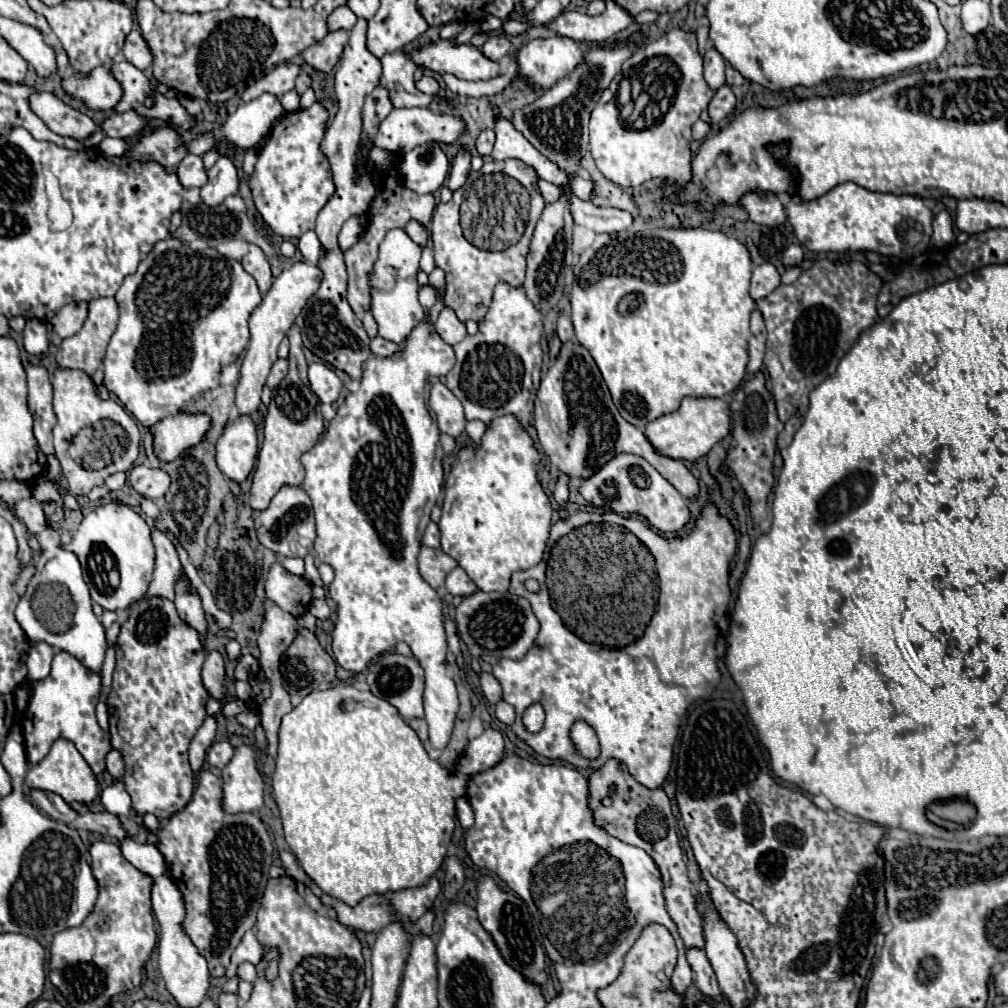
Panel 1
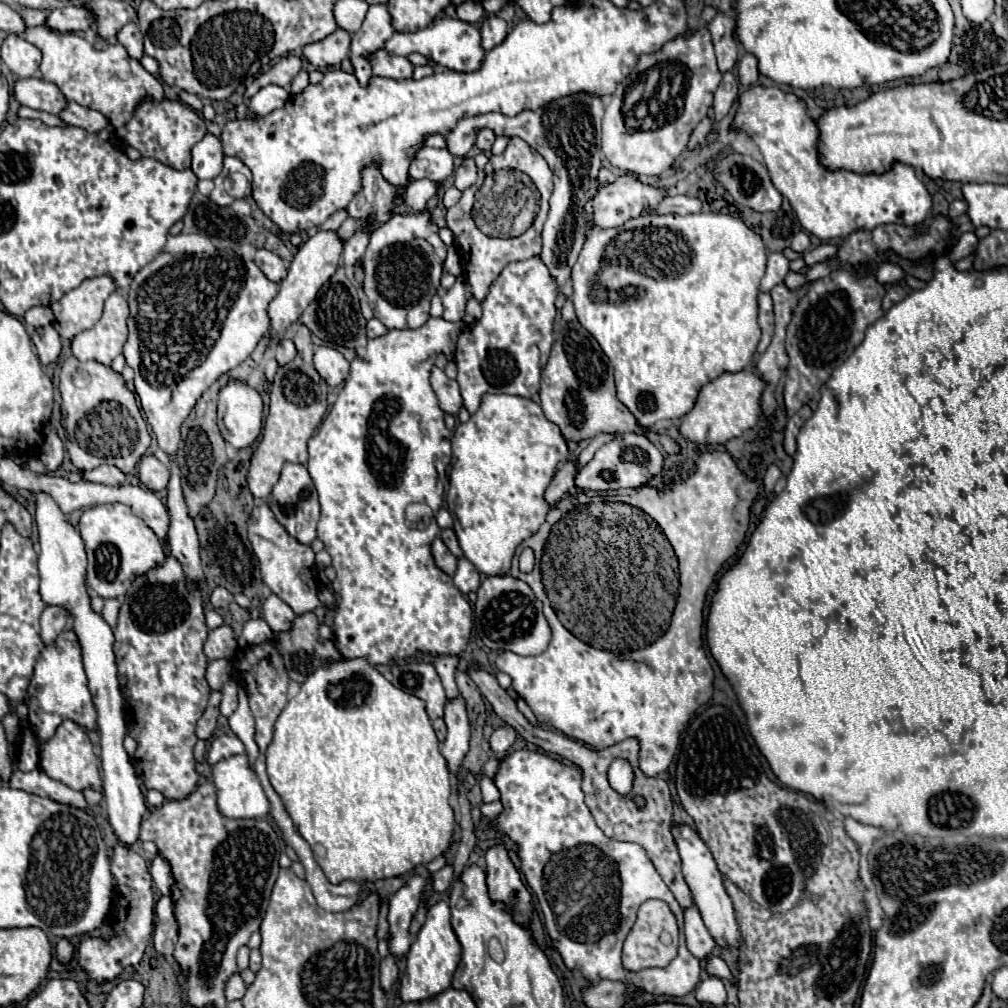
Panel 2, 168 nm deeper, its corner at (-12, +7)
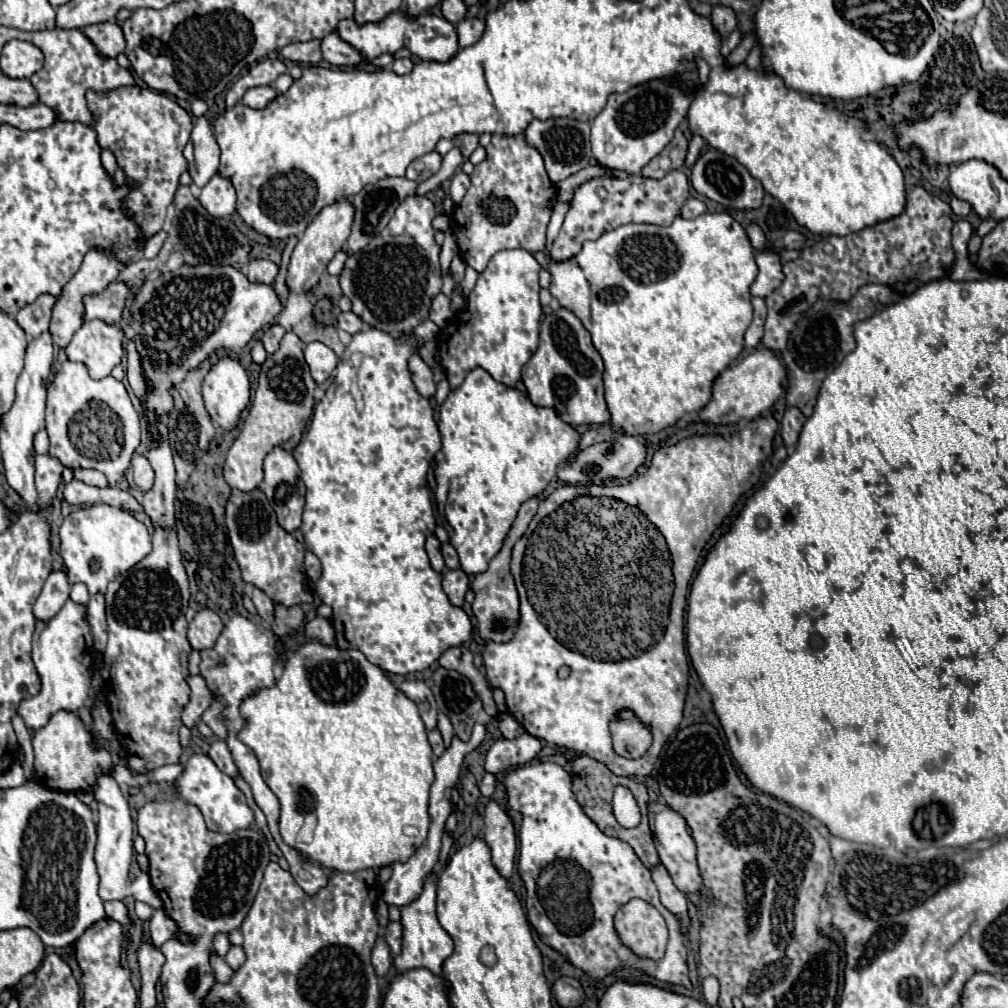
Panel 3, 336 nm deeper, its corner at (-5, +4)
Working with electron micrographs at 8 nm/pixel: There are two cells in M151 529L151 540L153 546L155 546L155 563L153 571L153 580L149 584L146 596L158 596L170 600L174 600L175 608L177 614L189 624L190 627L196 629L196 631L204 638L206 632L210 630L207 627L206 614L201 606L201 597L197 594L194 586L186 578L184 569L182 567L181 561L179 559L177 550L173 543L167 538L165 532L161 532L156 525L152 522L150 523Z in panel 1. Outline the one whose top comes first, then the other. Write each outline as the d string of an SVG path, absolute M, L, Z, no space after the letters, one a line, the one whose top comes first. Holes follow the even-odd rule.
M150 523L151 540L155 546L155 563L153 580L149 584L146 596L158 596L174 600L175 582L186 578L184 569L173 543L161 532L156 525Z
M180 578L175 582L174 604L177 614L189 624L190 627L204 638L206 632L210 630L207 627L206 614L201 606L201 597L197 594L192 583L187 578Z

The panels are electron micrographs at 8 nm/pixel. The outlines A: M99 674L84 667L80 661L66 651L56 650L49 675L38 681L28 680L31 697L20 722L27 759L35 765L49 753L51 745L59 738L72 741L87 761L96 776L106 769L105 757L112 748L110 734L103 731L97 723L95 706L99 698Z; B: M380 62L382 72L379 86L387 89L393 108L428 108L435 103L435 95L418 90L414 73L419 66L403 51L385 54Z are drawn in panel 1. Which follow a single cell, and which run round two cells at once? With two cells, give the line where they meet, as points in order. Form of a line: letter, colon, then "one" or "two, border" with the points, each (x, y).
A: one
B: one

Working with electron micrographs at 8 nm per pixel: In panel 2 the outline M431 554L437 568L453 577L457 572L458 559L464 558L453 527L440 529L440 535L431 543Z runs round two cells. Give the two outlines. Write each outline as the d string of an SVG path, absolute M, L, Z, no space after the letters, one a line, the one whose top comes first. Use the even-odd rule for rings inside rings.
M453 527L440 529L439 537L443 540L447 549L449 549L449 551L453 553L456 558L464 558L463 551L461 550L457 540L456 531Z
M439 536L434 538L433 543L431 543L431 554L437 568L453 577L455 572L457 572L458 558L447 549L447 546L445 546L445 543Z

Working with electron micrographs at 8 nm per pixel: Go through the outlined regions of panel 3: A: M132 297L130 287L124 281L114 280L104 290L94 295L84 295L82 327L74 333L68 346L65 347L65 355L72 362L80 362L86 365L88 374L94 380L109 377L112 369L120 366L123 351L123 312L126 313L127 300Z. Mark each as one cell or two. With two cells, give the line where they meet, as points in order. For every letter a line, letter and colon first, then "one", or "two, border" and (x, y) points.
A: two, border (84, 322), (99, 318), (103, 322), (121, 327)

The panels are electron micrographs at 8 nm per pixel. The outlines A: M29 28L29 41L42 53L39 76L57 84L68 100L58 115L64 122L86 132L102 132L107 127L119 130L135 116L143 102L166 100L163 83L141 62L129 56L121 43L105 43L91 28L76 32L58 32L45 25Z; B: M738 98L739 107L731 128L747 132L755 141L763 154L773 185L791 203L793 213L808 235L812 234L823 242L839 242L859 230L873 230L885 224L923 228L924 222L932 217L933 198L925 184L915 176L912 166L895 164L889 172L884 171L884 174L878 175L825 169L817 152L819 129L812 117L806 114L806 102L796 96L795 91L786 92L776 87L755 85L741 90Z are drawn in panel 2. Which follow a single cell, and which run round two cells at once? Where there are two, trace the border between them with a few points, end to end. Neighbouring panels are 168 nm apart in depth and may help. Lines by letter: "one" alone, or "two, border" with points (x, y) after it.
A: two, border (68, 101), (74, 100), (87, 107), (97, 109), (108, 118), (112, 126)
B: one

